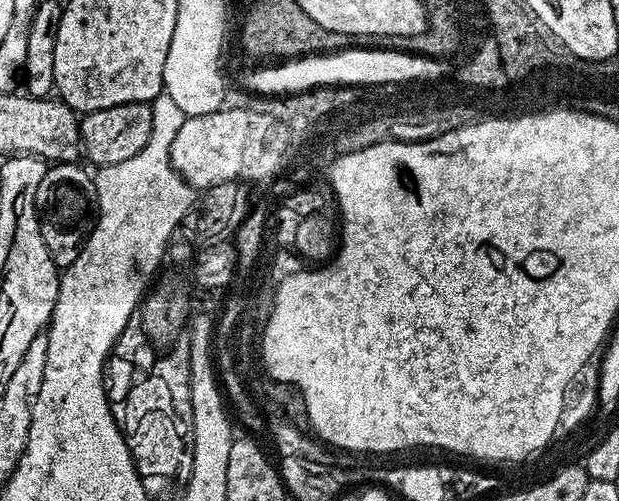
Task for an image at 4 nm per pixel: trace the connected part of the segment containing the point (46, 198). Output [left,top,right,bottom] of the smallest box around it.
[35,162,99,268]

